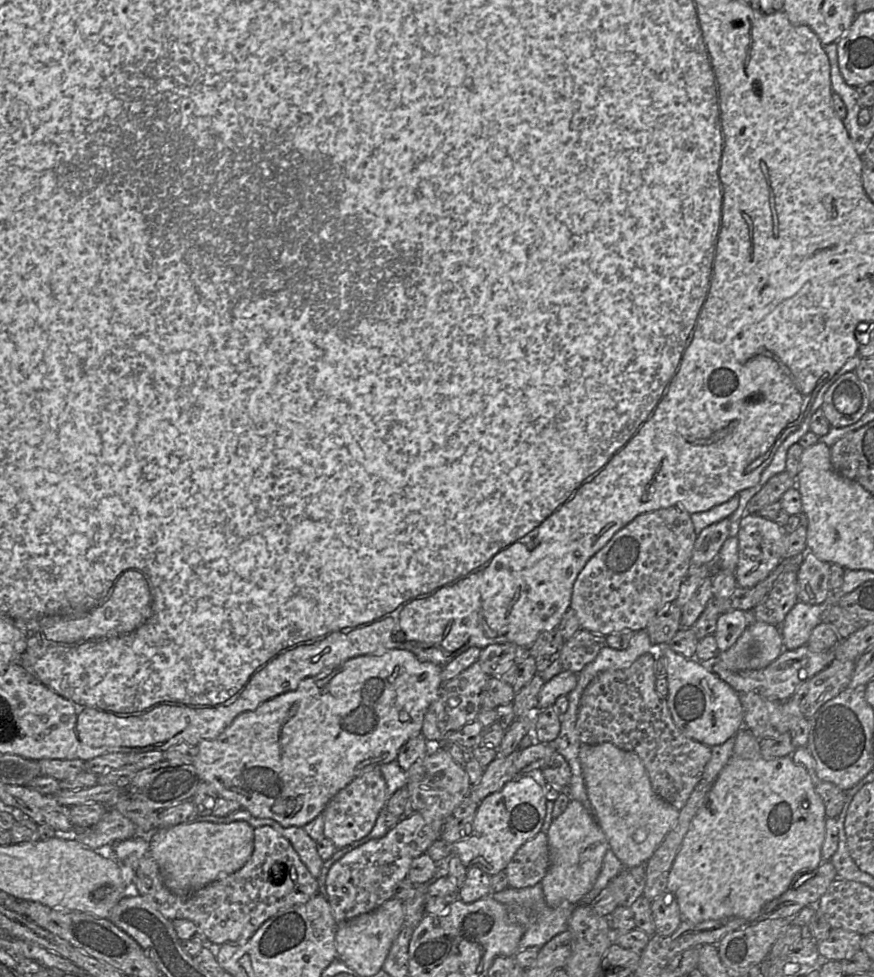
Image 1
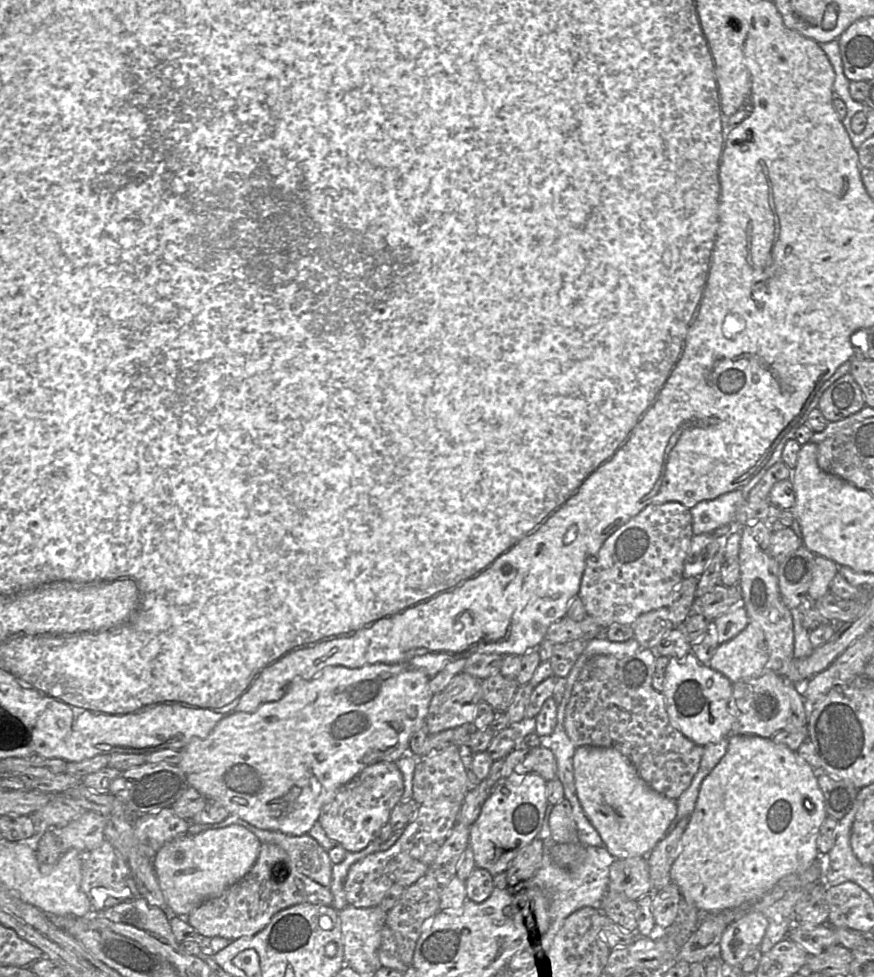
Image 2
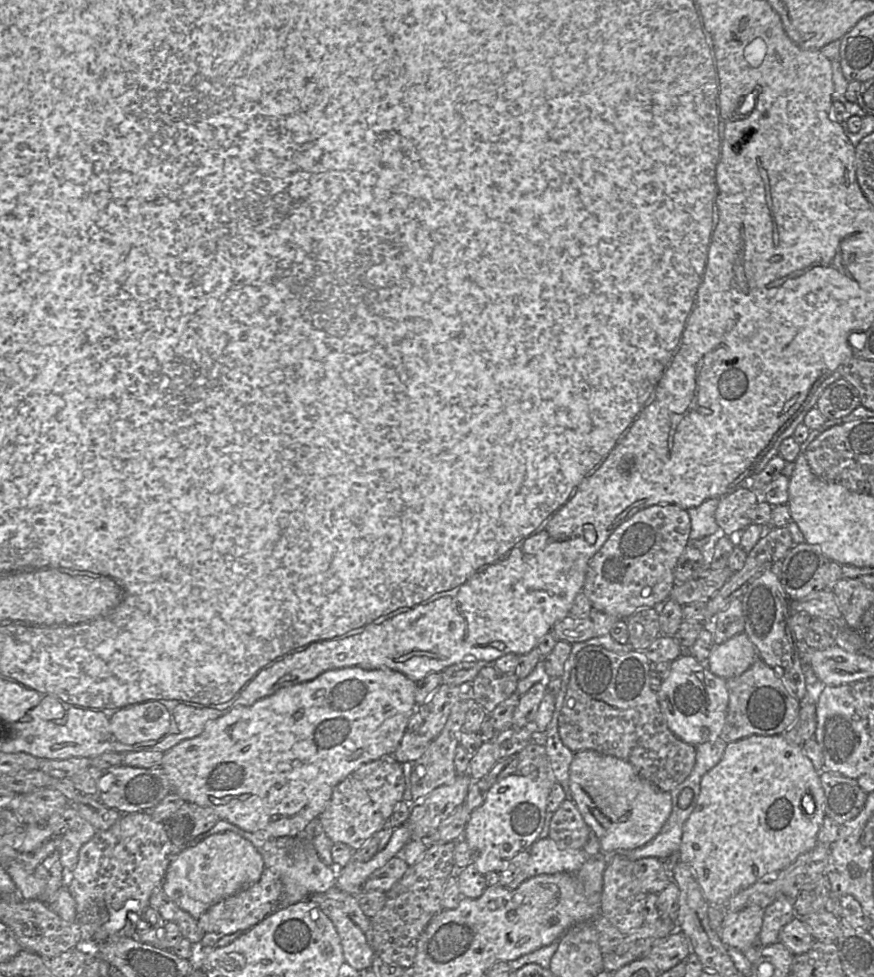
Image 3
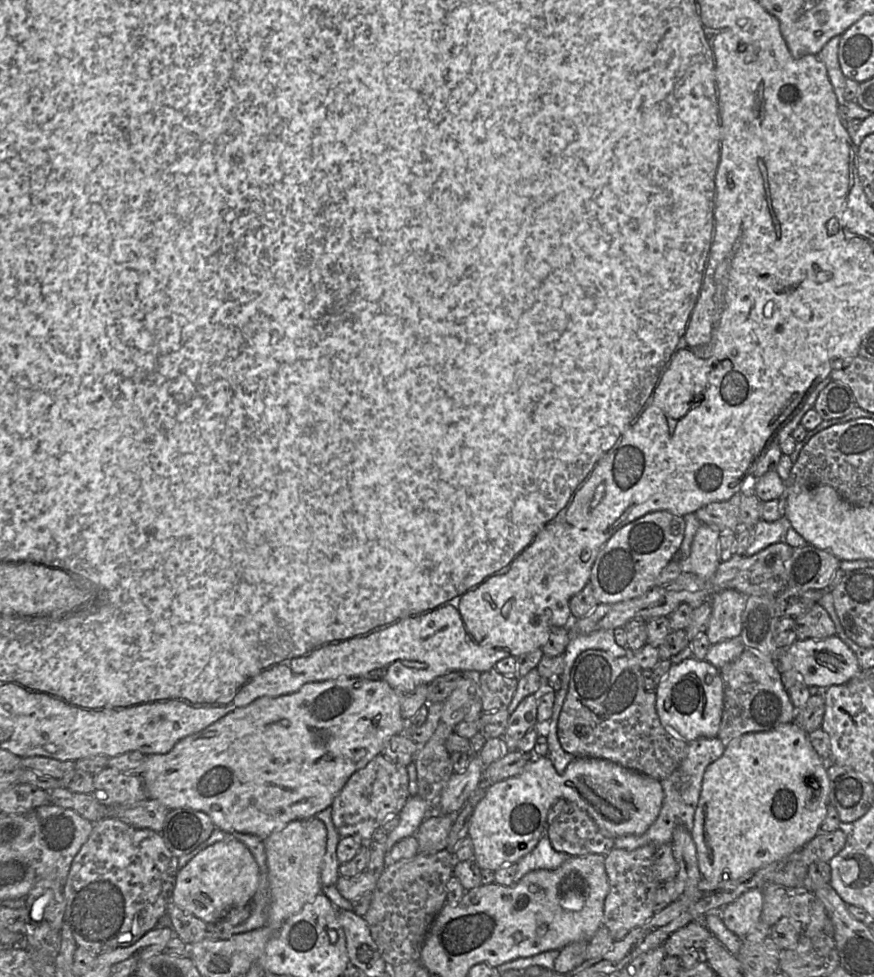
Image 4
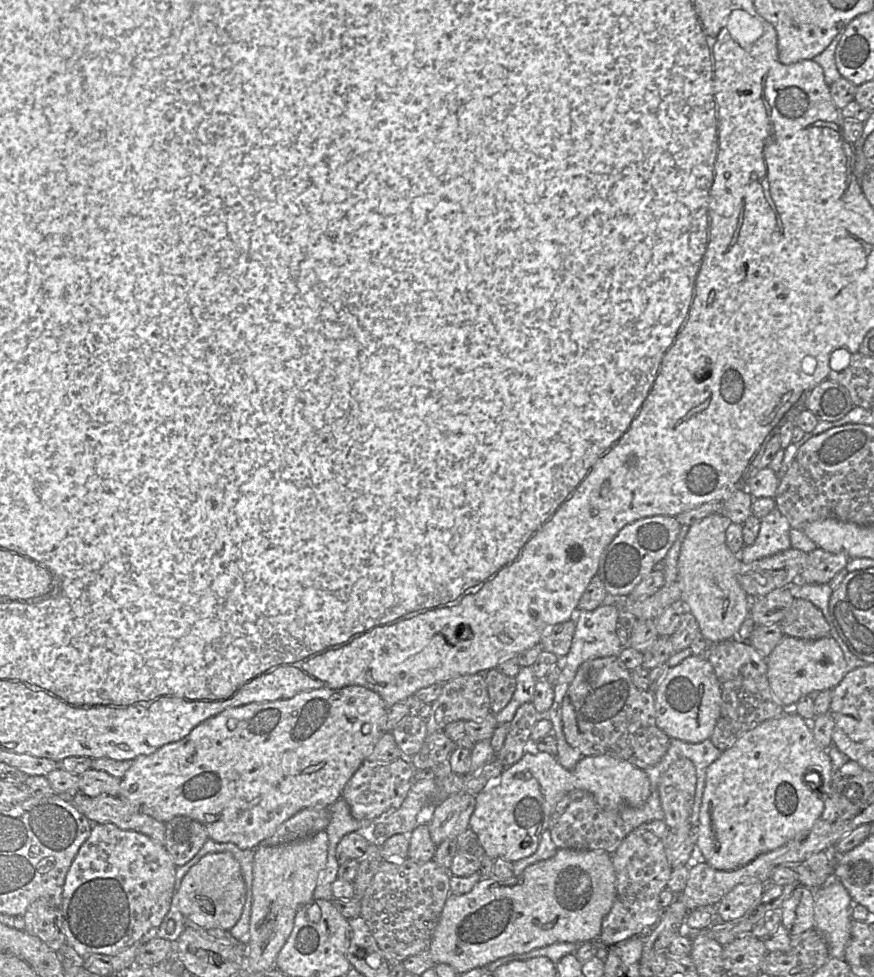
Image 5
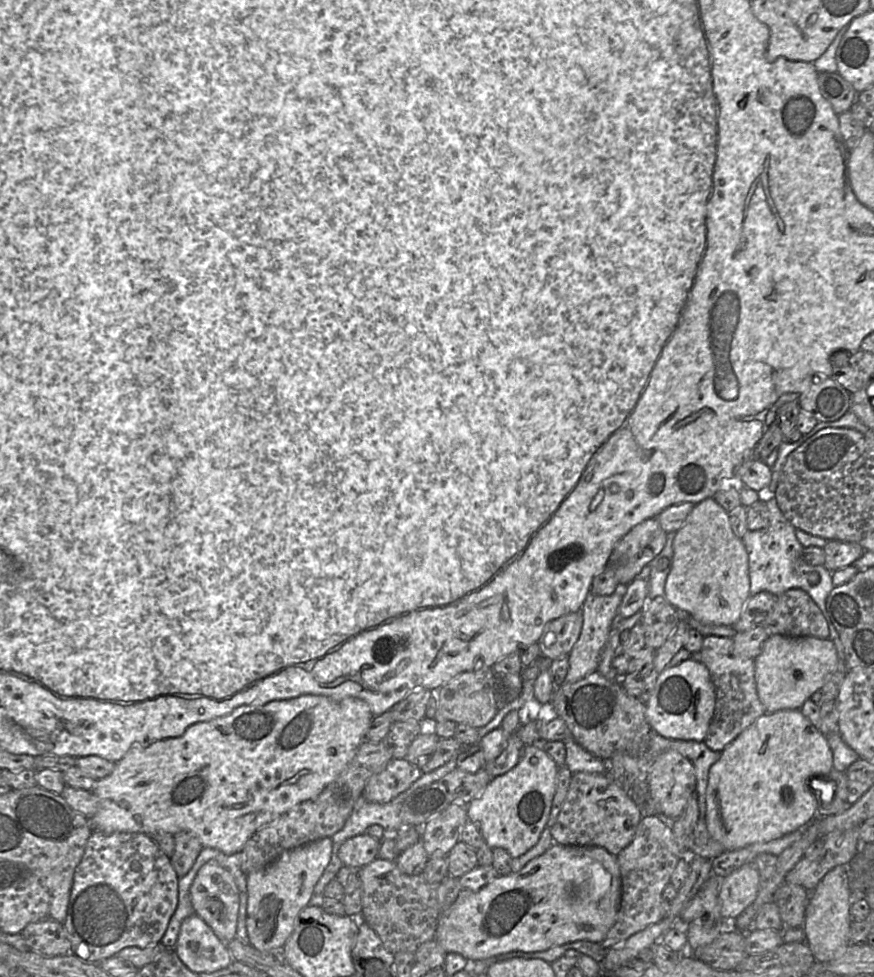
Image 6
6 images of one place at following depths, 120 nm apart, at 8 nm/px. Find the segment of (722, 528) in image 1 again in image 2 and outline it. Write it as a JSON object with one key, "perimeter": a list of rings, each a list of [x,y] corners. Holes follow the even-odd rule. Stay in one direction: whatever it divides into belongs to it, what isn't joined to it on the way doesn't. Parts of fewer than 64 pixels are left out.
{"perimeter":[[[713,533],[693,535],[684,561],[683,578],[699,578],[719,550],[724,548],[727,537],[715,537]]]}

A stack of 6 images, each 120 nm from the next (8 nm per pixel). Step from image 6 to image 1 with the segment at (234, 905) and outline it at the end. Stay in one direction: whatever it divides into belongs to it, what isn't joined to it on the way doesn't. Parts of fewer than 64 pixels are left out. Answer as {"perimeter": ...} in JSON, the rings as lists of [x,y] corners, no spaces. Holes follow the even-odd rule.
{"perimeter":[[[245,821],[180,823],[156,829],[149,842],[166,887],[178,896],[188,896],[245,865],[254,849],[254,828]]]}

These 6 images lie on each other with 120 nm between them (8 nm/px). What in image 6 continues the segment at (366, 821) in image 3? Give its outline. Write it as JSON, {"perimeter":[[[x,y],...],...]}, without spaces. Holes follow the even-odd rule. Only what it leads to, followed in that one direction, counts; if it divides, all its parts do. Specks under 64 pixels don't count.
{"perimeter":[[[392,758],[381,771],[368,779],[361,796],[370,802],[388,803],[406,791],[421,774],[420,768],[404,758]]]}

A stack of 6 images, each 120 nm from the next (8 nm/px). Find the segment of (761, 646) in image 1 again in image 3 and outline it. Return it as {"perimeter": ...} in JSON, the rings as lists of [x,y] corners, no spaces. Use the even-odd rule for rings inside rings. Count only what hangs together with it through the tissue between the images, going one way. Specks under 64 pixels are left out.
{"perimeter":[[[742,632],[714,645],[710,656],[700,664],[714,675],[729,680],[745,672],[758,658],[754,645]]]}

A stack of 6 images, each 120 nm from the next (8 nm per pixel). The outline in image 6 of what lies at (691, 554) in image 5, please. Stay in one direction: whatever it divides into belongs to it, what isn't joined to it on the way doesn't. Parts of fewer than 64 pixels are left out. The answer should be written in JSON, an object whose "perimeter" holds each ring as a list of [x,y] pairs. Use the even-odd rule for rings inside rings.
{"perimeter":[[[714,498],[696,504],[673,539],[673,558],[664,597],[701,623],[732,626],[750,596],[748,553],[729,522],[729,513]]]}

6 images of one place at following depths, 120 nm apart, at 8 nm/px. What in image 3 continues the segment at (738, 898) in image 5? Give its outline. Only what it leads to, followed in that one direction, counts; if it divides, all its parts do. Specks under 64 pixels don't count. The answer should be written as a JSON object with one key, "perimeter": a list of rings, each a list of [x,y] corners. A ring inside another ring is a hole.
{"perimeter":[[[757,905],[732,914],[720,934],[721,942],[744,953],[752,941],[759,937],[763,917],[764,909]]]}

